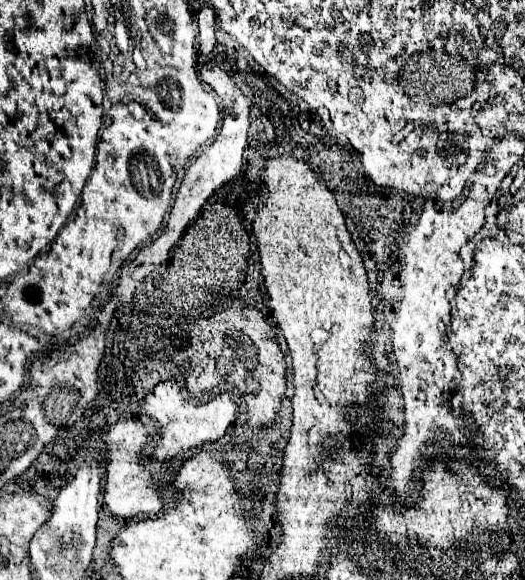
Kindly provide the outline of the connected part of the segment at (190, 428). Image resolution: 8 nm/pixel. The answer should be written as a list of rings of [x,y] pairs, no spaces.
[[[166,380],[160,382],[152,392],[148,392],[140,412],[150,416],[158,424],[158,438],[152,456],[156,460],[168,460],[198,444],[218,440],[220,436],[224,436],[228,426],[236,420],[238,402],[232,392],[218,392],[208,402],[192,400],[186,396],[184,388],[180,388],[180,382]]]

